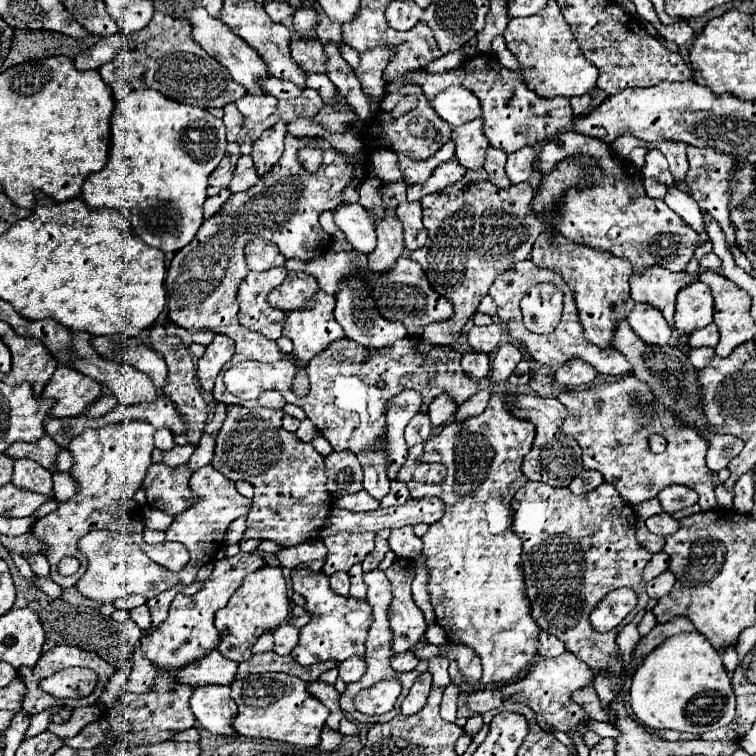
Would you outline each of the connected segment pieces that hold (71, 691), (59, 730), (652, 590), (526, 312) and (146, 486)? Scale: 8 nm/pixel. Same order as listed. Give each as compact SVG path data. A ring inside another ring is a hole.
M65 668L41 682L41 688L55 698L83 698L97 686L97 674L89 668Z
M99 706L73 708L73 714L71 714L71 718L69 718L67 722L63 722L63 724L53 724L53 722L51 722L51 724L47 726L47 732L53 732L53 734L59 736L61 740L65 740L65 738L77 736L87 724L99 720L101 714L103 714L103 712L99 710Z
M667 570L667 572L663 572L661 576L657 576L657 578L653 578L653 580L647 582L647 594L649 594L651 598L661 598L661 596L669 594L669 590L673 588L673 584L675 584L675 578L673 578L671 572Z
M551 283L531 287L520 302L525 326L535 334L549 334L557 328L563 310L563 292Z
M163 462L159 464L153 464L149 470L147 470L147 476L145 476L145 482L143 482L143 490L147 494L147 502L151 508L157 508L169 516L177 516L179 512L187 510L191 504L193 504L193 494L189 490L189 478L191 478L191 468L187 464L181 464L181 466L167 466Z

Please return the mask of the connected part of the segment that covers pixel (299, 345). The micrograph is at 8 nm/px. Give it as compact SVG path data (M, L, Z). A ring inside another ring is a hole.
M319 290L313 300L305 302L303 308L287 312L285 314L285 322L283 322L283 336L287 336L293 342L293 356L307 365L307 362L321 352L327 344L331 344L333 340L339 340L343 334L343 328L337 324L337 320L333 318L333 308L335 308L335 298L325 294L323 290Z

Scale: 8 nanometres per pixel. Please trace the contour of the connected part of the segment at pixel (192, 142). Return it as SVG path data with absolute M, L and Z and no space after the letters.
M151 88L131 92L123 102L116 102L111 116L111 156L101 172L93 172L83 182L81 198L91 210L137 210L143 226L137 234L153 248L163 252L179 252L197 234L203 222L203 202L207 200L207 178L217 168L225 152L225 126L207 110L181 104L153 92Z

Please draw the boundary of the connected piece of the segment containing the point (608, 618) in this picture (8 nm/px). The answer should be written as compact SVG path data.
M619 588L609 592L591 614L593 628L599 632L613 630L635 608L635 604L637 604L637 596L631 588Z

